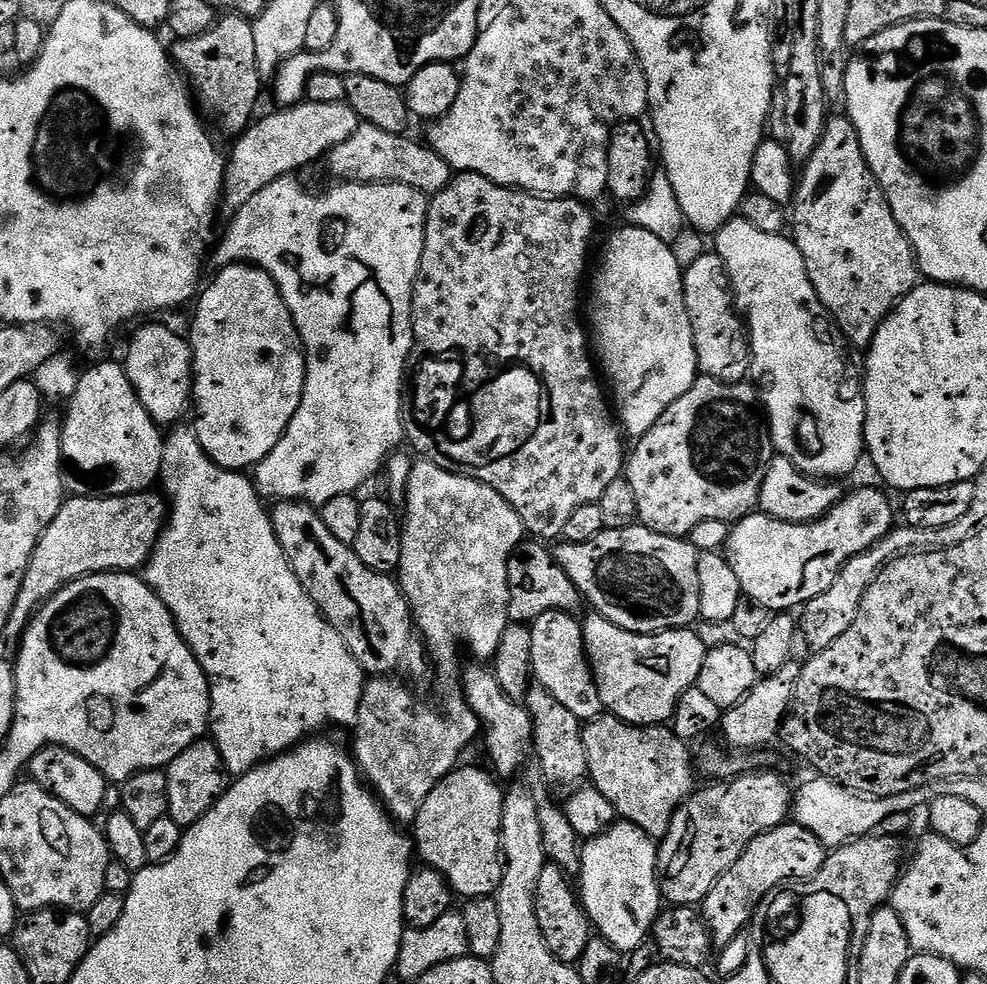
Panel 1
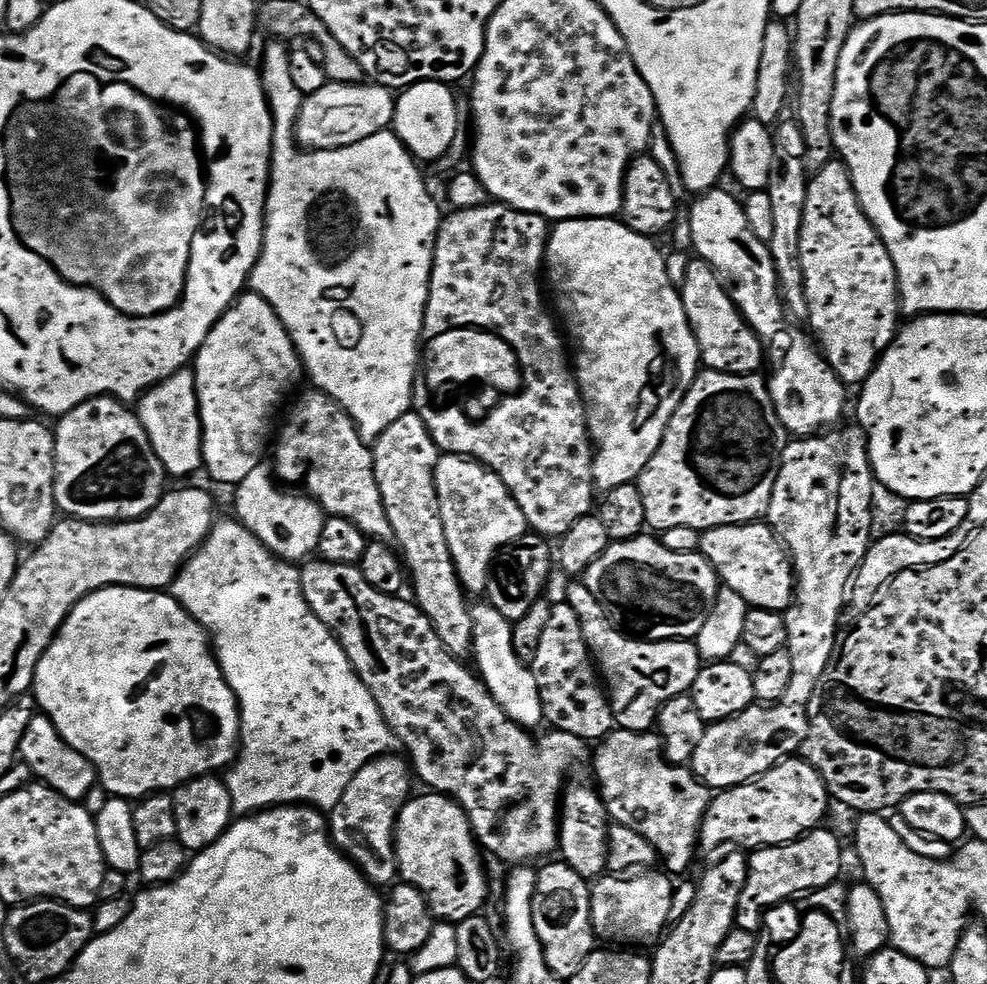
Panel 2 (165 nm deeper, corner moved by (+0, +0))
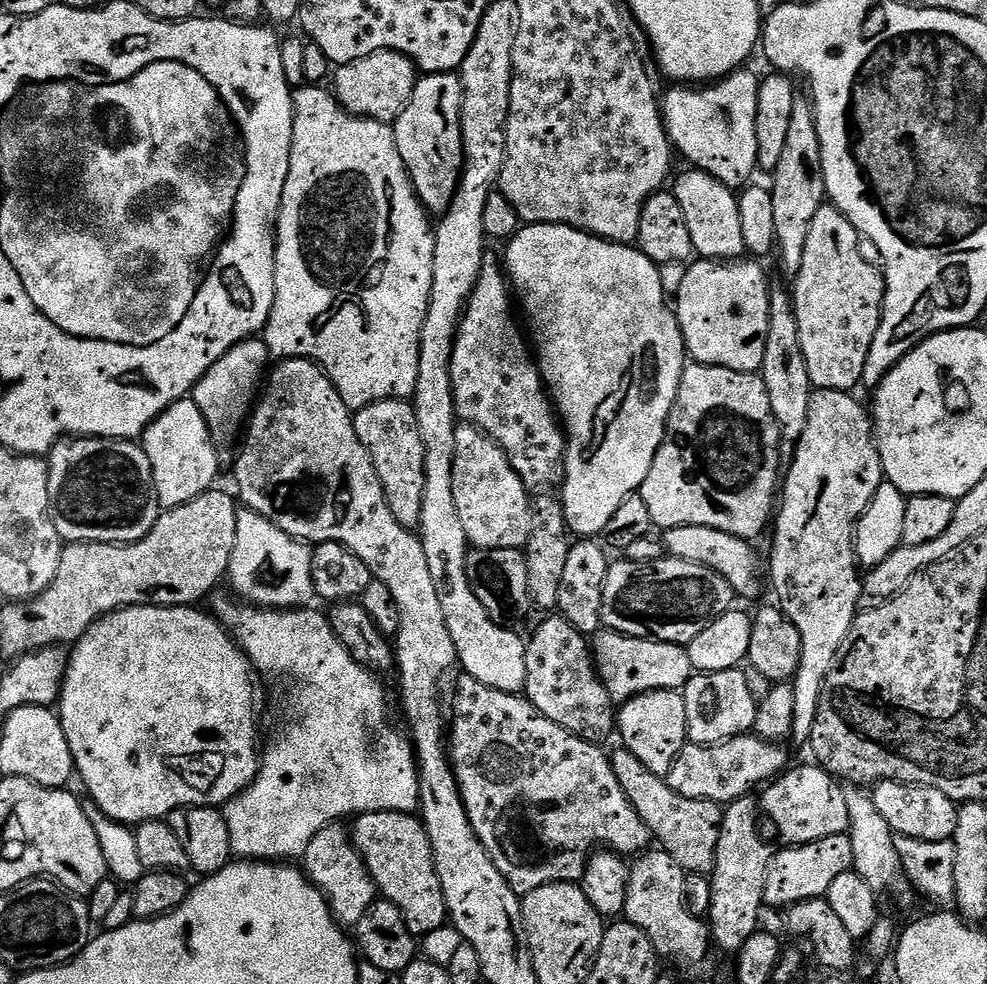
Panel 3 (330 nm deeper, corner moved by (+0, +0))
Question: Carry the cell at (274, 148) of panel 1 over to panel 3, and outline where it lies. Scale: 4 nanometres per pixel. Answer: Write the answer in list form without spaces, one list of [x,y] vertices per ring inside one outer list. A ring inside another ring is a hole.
[[[375,52],[366,58],[358,58],[349,64],[341,64],[335,69],[336,101],[351,116],[367,116],[370,120],[394,122],[404,112],[404,107],[416,89],[418,69],[408,56],[400,52]]]

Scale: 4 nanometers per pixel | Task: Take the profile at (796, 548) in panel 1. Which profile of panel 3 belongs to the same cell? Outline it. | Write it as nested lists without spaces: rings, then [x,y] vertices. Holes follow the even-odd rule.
[[[678,526],[663,533],[662,543],[665,553],[671,559],[701,564],[726,578],[737,597],[745,596],[752,600],[759,594],[762,564],[756,561],[756,552],[749,541],[734,534],[726,534],[722,530],[714,530],[710,526]]]

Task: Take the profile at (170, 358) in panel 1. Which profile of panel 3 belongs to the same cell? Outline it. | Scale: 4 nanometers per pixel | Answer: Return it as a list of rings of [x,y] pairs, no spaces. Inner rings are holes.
[[[191,398],[174,402],[156,421],[145,430],[142,447],[146,458],[150,458],[152,477],[161,509],[177,508],[202,493],[209,491],[220,468],[218,449],[212,442],[212,435],[202,418],[202,410]]]

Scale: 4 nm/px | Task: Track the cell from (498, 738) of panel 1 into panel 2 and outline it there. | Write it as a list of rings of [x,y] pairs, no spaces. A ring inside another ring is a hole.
[[[413,410],[402,414],[398,422],[386,426],[371,445],[371,450],[374,478],[378,478],[378,494],[382,494],[382,506],[386,510],[386,518],[390,518],[392,540],[404,561],[414,603],[426,618],[430,618],[434,634],[442,638],[442,646],[450,655],[471,657],[474,642],[472,609],[460,575],[456,573],[450,546],[446,546],[446,530],[442,526],[438,490],[434,486],[434,470],[442,455],[440,447],[428,433],[419,412]]]

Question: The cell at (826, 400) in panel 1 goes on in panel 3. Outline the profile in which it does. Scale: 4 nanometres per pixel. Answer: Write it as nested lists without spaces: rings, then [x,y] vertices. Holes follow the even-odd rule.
[[[687,170],[680,177],[675,177],[674,191],[678,203],[682,206],[682,214],[686,214],[686,226],[690,229],[690,242],[696,247],[695,255],[700,258],[719,258],[724,262],[732,262],[745,255],[742,242],[742,225],[738,219],[738,196],[733,189],[718,182],[708,172]]]

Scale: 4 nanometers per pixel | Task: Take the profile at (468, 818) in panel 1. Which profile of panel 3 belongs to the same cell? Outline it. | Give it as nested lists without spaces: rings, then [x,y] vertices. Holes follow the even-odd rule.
[[[365,812],[355,817],[353,824],[352,843],[372,876],[377,893],[402,910],[402,918],[413,936],[423,938],[430,930],[445,927],[449,923],[448,906],[423,819],[411,812]]]

